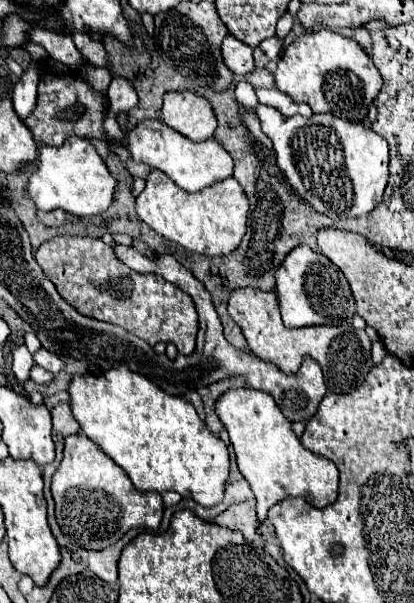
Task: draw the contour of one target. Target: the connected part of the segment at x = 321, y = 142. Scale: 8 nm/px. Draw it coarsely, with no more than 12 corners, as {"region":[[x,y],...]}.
{"region":[[246,80],[285,180],[315,212],[381,200],[389,144],[333,114],[283,118]]}

